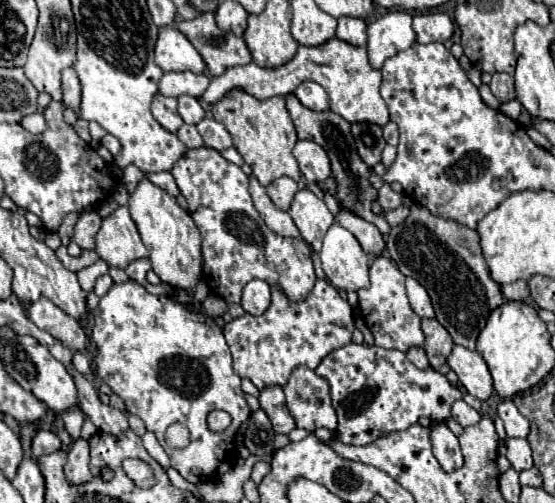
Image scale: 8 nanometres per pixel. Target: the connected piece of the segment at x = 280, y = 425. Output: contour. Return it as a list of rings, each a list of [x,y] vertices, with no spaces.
[[[265,386],[259,394],[259,402],[261,408],[267,412],[269,420],[275,424],[275,432],[289,434],[295,428],[295,420],[291,420],[291,414],[283,404],[281,386]]]

